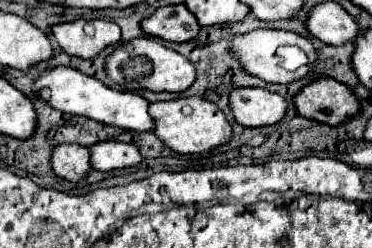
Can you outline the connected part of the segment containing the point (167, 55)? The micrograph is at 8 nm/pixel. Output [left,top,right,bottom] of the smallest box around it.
[106,38,196,92]

